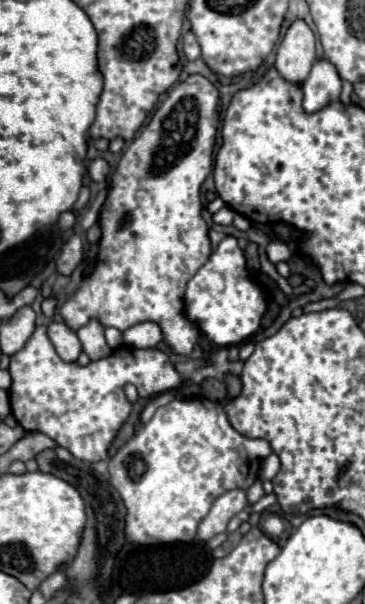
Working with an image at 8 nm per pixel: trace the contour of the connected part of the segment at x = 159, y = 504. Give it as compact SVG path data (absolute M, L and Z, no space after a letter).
M198 397L190 401L174 399L168 405L158 407L150 423L140 427L134 437L116 451L108 465L110 483L114 483L114 489L126 503L126 539L130 539L132 545L194 541L196 527L208 513L212 501L224 491L248 489L258 479L260 465L270 453L268 441L242 437L230 427L222 403Z

